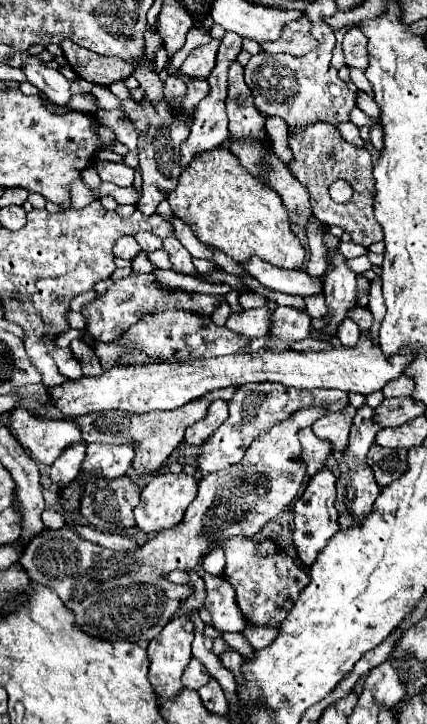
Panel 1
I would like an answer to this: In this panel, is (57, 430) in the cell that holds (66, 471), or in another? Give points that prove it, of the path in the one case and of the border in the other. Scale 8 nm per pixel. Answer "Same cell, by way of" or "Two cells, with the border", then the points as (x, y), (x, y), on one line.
Two cells, with the border (46, 468), (52, 466), (56, 459), (60, 458), (65, 448), (71, 447), (73, 444), (86, 443)

